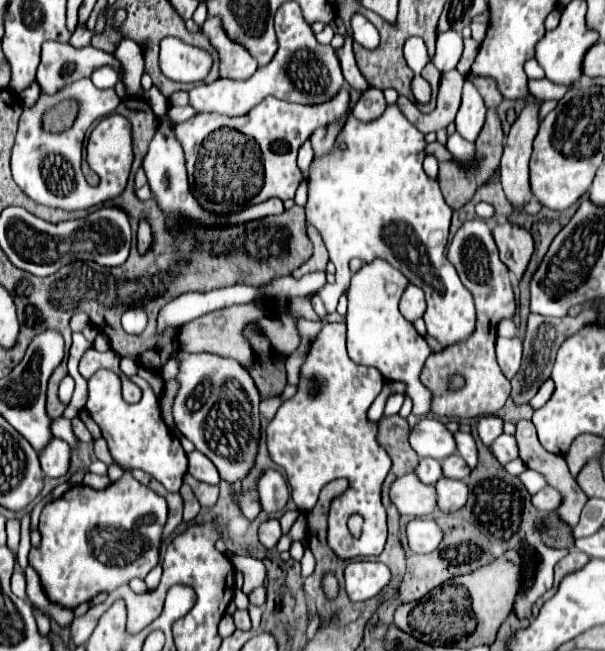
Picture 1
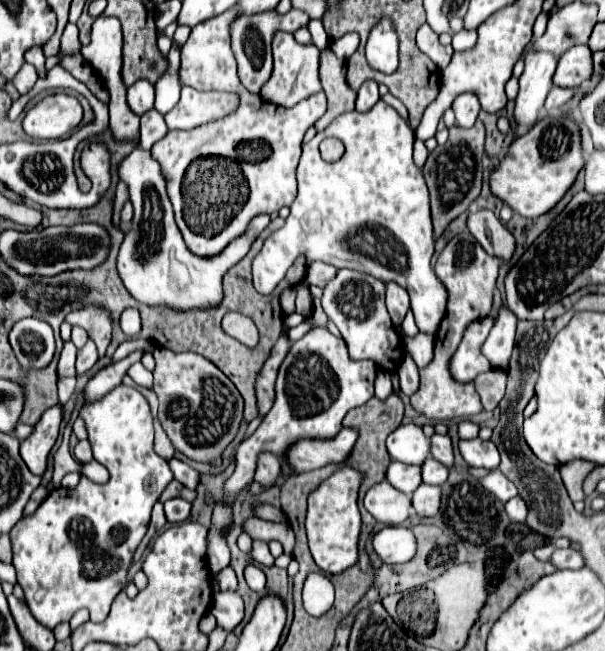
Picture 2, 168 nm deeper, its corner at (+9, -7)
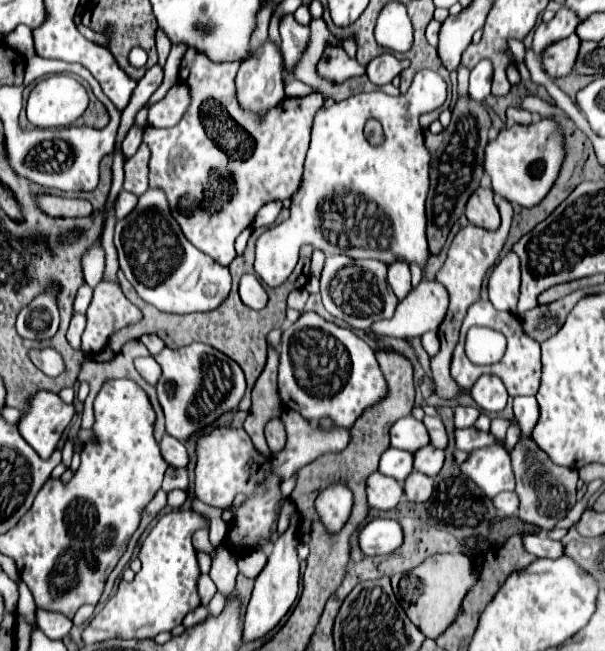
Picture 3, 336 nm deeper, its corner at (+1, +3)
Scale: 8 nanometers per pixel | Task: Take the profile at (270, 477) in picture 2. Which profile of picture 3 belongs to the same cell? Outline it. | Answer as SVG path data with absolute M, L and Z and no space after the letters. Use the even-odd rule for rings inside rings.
M278 418L270 420L270 422L266 424L266 430L264 430L264 432L266 432L266 442L268 442L270 452L272 452L272 454L278 454L280 448L286 446L286 432L284 432L282 422L280 422Z

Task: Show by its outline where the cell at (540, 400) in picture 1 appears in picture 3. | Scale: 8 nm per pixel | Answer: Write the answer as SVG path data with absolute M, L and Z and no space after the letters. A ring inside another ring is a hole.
M518 396L514 400L514 414L524 434L530 434L538 420L538 402L534 396Z

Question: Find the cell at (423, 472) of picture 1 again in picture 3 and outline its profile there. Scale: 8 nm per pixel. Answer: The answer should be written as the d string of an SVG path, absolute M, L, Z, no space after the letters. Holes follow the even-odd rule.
M388 448L388 452L384 452L380 458L380 472L396 478L398 482L404 482L414 472L414 454L398 448Z

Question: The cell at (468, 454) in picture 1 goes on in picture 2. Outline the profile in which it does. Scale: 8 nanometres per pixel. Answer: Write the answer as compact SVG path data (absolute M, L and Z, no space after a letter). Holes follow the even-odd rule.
M434 434L430 438L430 454L432 458L436 458L438 462L442 462L444 466L452 466L454 464L454 454L452 454L452 442L448 436L442 436L442 434Z

